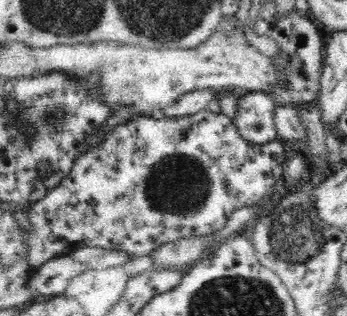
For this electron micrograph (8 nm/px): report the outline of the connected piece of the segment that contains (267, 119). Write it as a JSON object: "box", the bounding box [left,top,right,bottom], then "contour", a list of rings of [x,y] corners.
{"box":[228,91,279,144],"contour":[[[254,91],[239,93],[228,110],[236,120],[240,135],[250,142],[266,144],[279,140],[275,128],[276,106],[268,93]]]}

